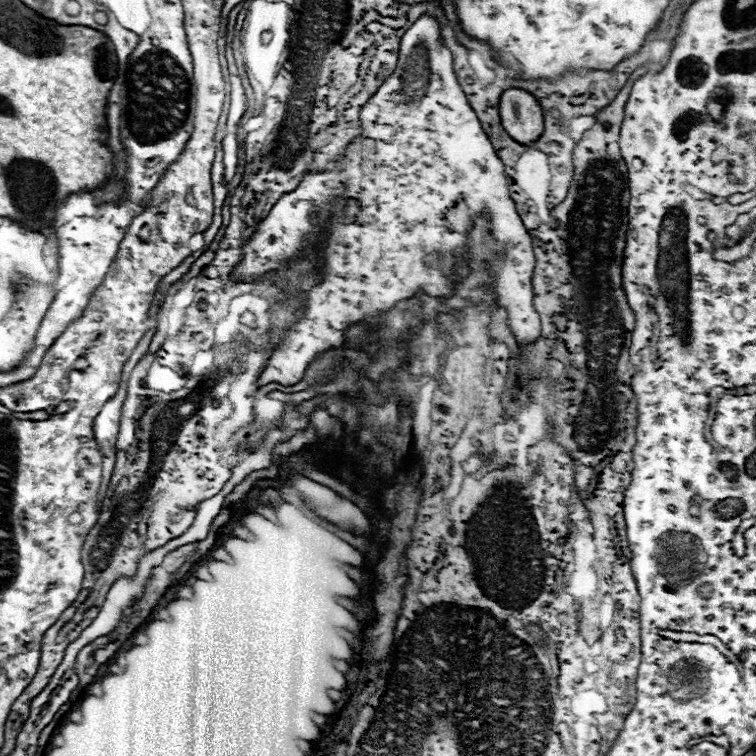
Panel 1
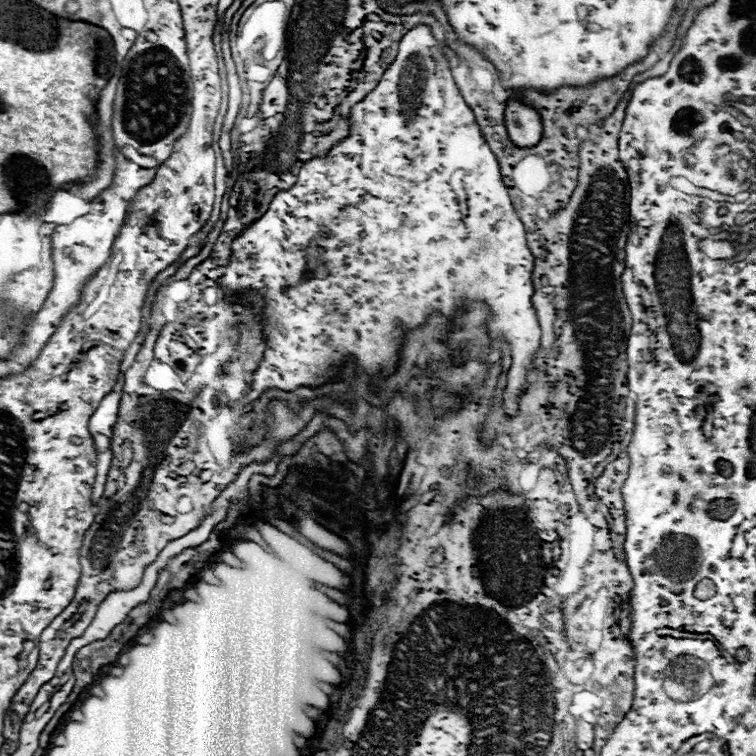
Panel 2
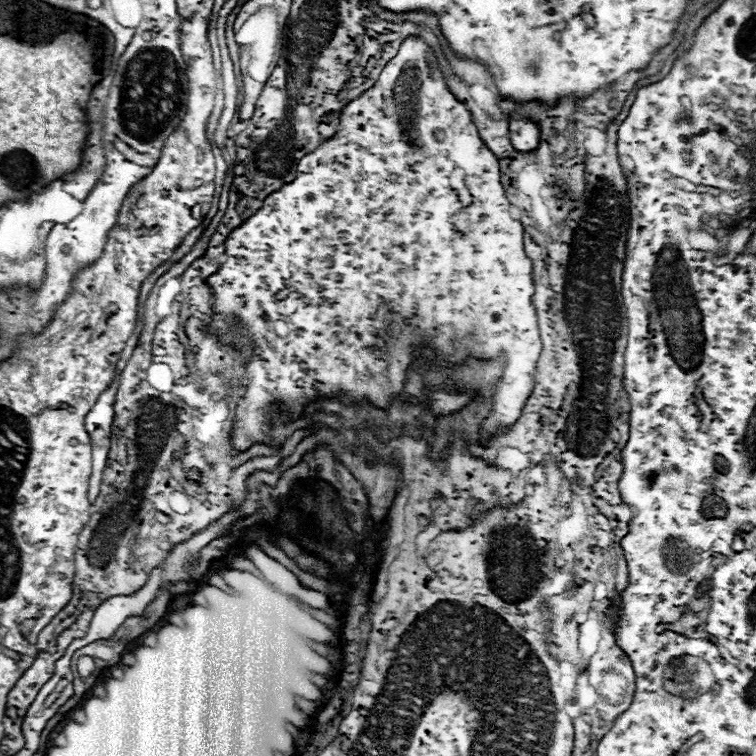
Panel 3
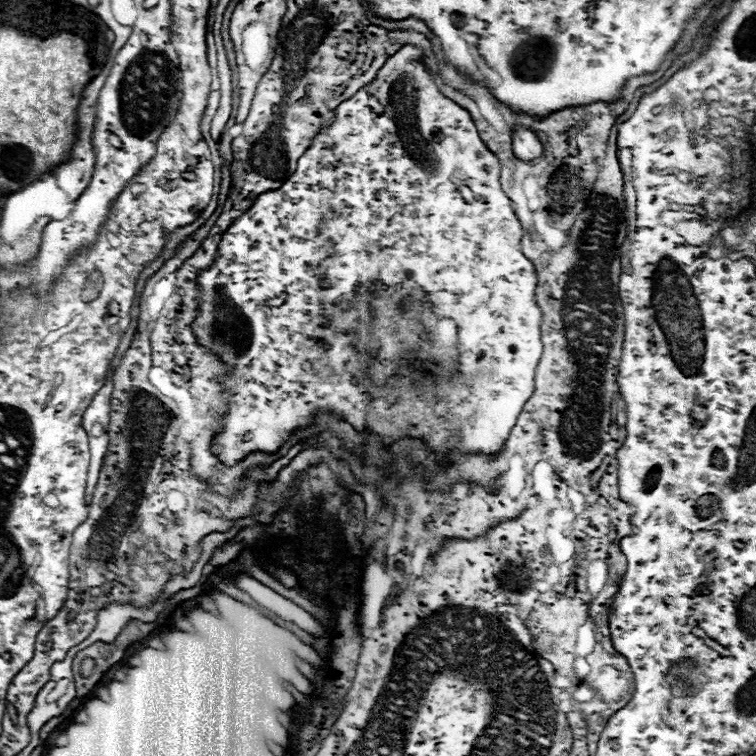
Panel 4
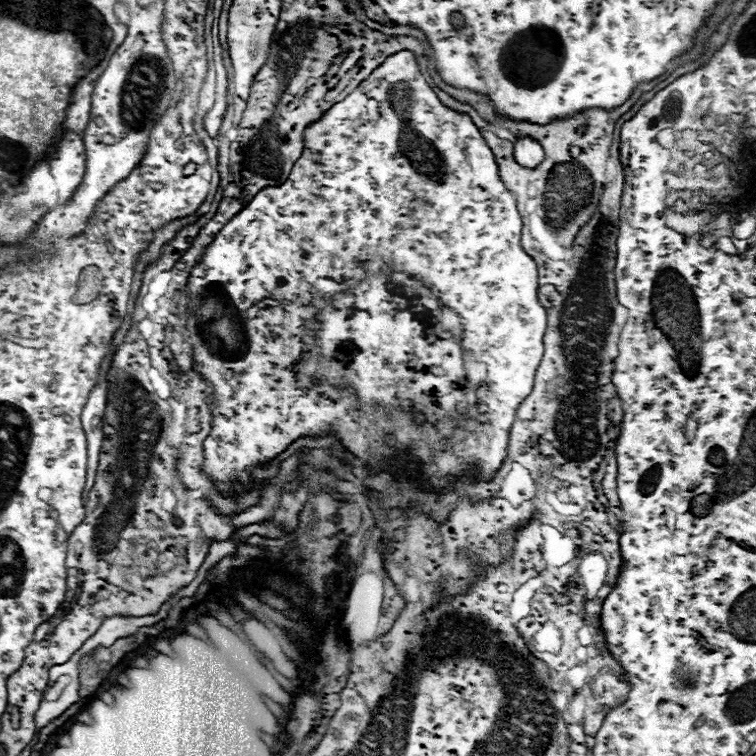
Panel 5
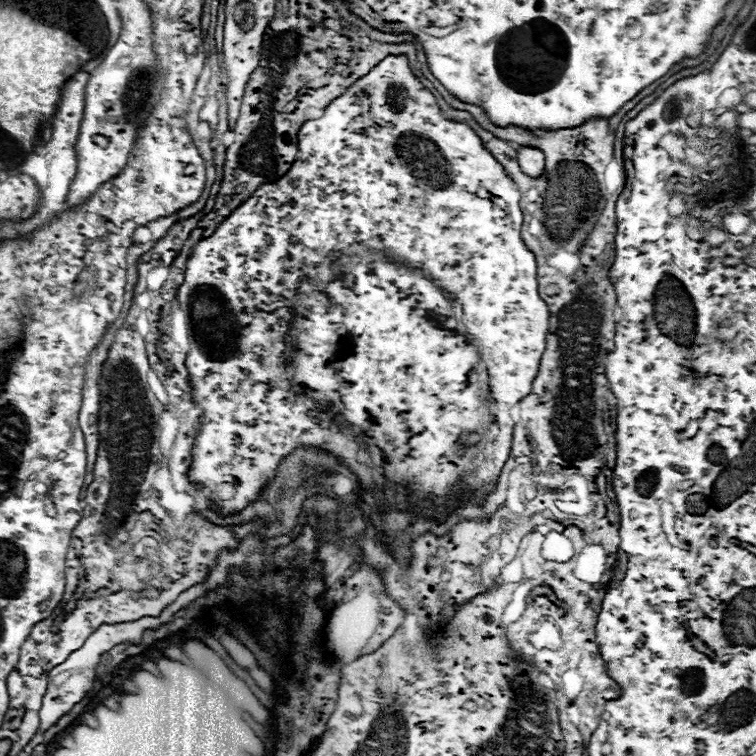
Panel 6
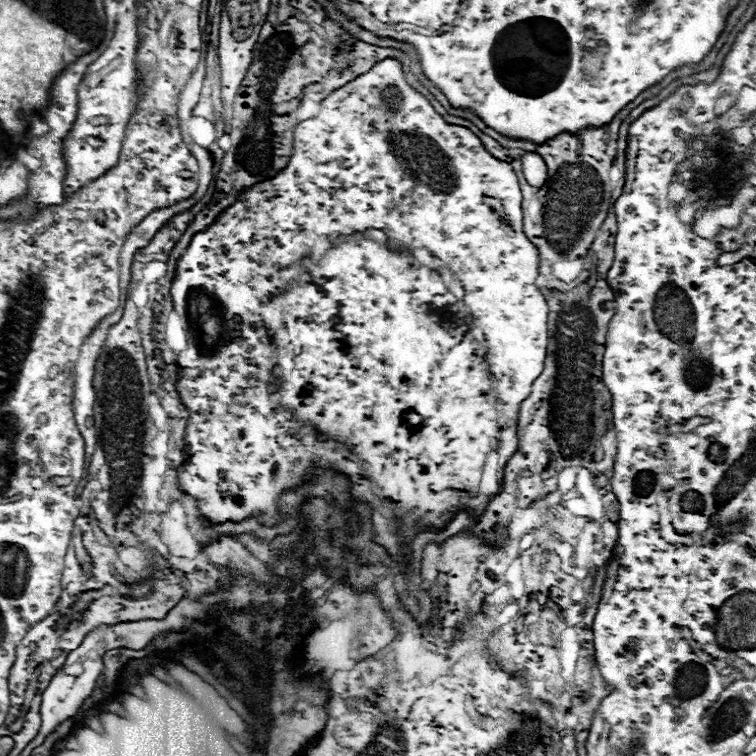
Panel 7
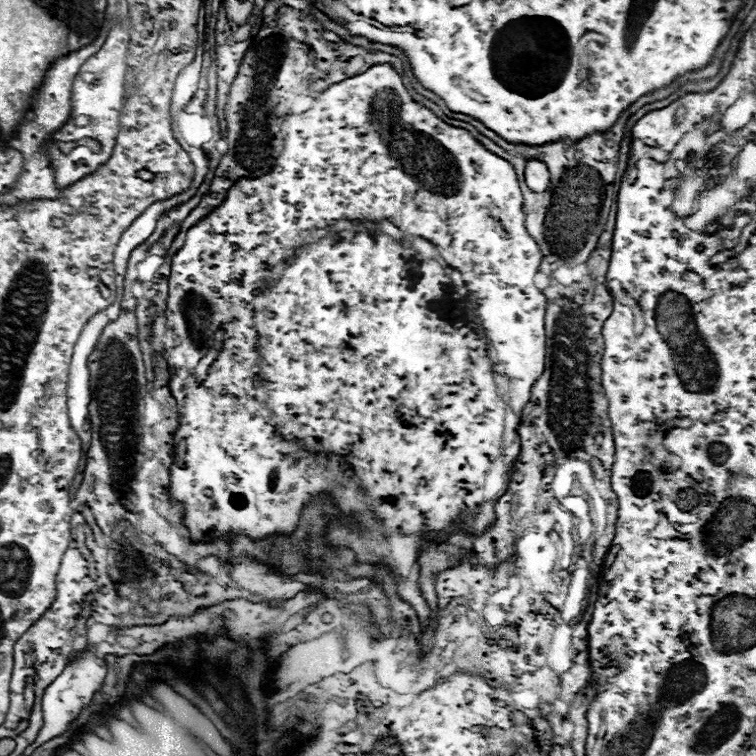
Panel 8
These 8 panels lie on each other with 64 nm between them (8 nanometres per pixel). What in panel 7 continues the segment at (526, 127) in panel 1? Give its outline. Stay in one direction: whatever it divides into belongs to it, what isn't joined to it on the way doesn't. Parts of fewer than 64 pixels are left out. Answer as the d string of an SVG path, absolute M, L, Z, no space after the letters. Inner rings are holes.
M524 152L520 156L520 162L522 162L522 172L526 176L526 180L532 184L532 186L542 186L542 182L546 182L546 162L540 154L536 152Z

